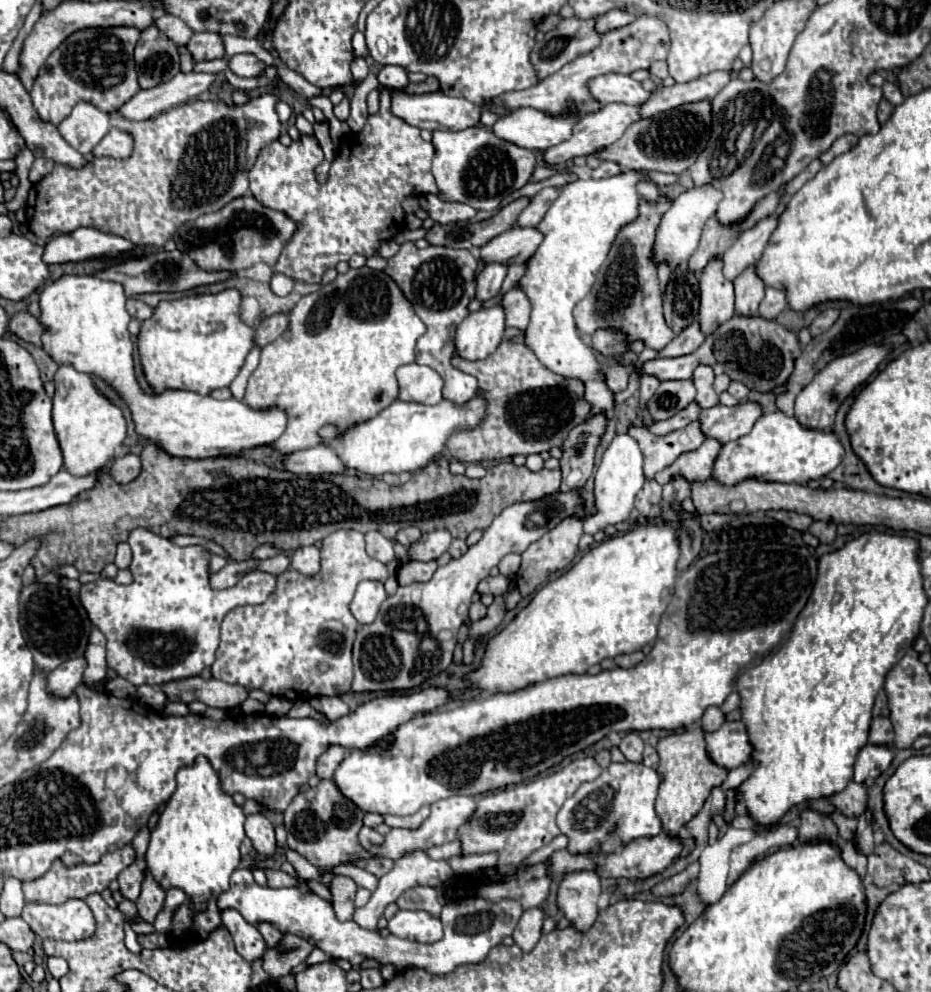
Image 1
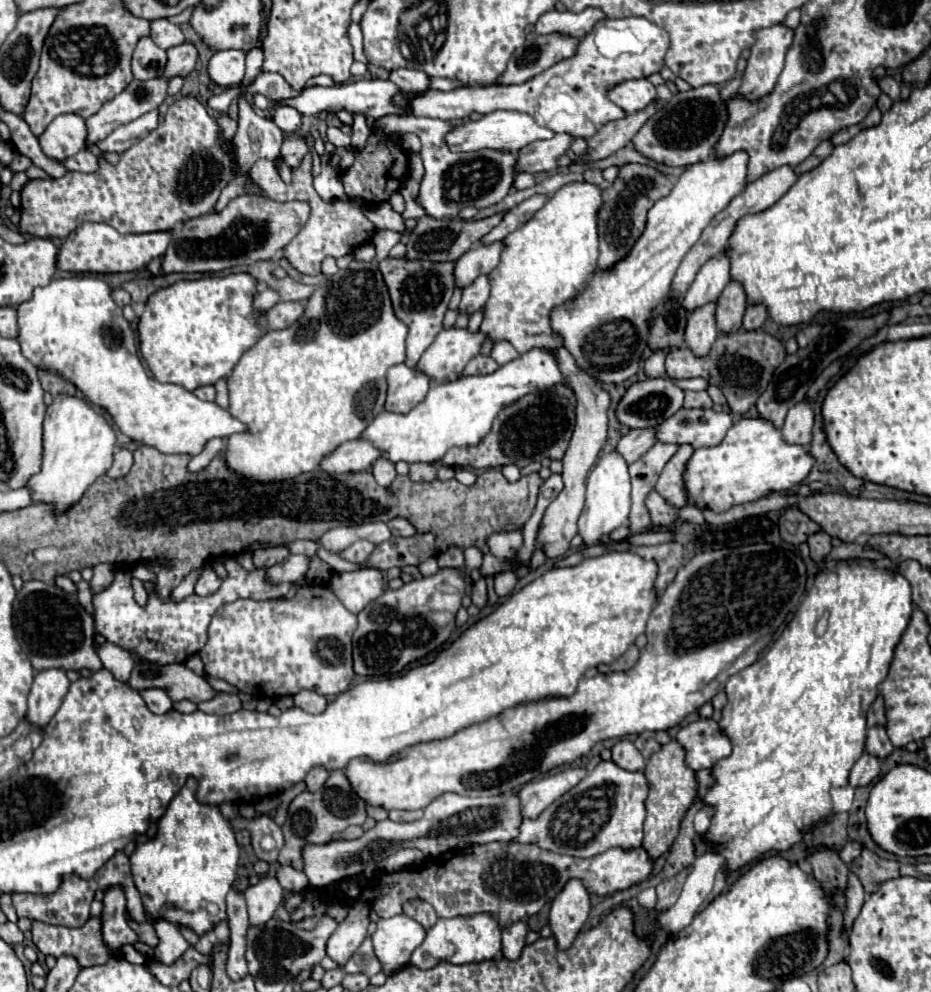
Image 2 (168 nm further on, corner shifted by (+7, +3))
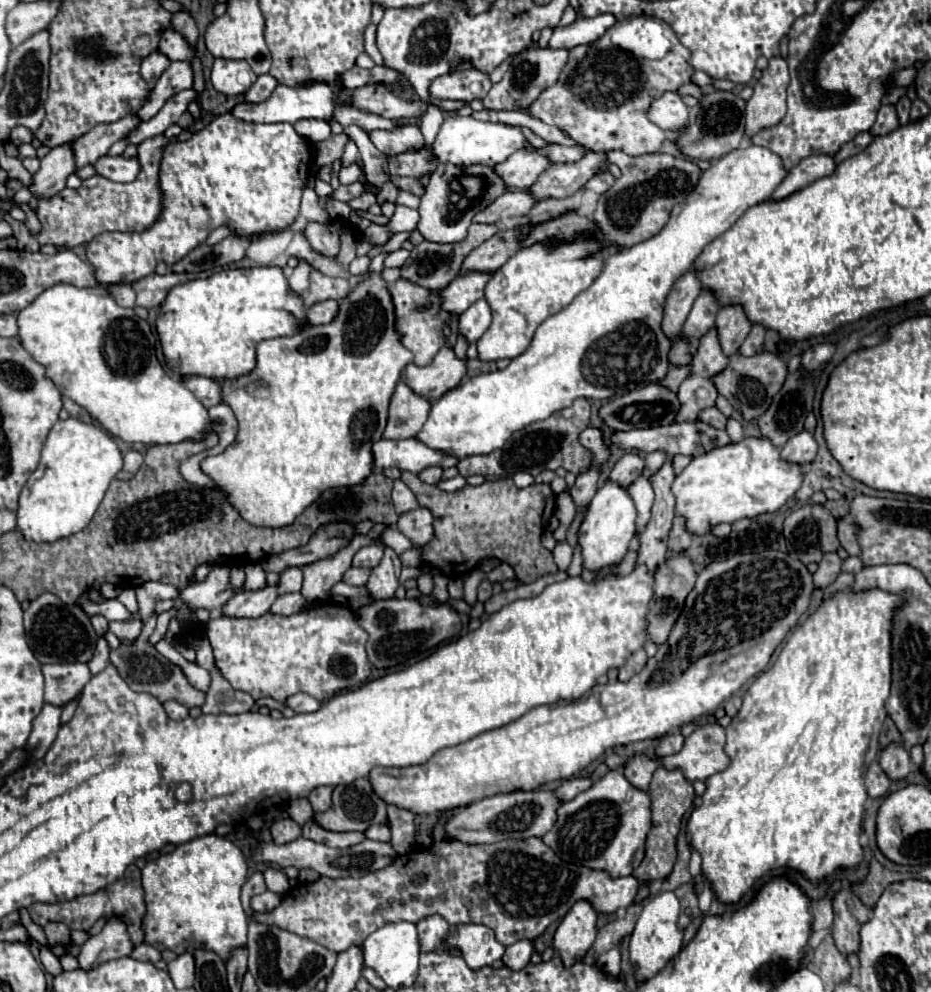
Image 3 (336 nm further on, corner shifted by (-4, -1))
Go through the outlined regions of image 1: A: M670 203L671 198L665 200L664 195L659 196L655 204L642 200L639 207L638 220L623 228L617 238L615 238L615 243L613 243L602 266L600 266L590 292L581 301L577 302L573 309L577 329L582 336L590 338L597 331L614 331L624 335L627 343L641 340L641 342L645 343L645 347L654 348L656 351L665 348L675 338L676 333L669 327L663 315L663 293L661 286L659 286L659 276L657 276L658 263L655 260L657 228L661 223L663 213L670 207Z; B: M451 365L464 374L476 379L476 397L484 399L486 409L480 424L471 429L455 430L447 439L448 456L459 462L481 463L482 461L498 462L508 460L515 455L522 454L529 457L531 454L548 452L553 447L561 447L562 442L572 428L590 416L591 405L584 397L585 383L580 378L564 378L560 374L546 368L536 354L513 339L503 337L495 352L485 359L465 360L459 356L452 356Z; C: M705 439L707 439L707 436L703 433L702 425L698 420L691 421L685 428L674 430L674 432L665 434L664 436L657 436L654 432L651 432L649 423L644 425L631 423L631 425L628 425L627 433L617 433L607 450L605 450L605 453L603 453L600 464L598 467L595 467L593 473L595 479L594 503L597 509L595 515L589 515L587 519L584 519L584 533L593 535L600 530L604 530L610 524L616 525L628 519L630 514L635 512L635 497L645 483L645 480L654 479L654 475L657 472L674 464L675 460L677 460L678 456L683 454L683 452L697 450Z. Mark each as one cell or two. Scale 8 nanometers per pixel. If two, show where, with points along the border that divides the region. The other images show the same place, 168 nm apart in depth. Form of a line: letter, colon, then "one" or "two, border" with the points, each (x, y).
A: one
B: one
C: two, border (627, 433), (638, 442), (641, 448), (643, 473), (646, 478)

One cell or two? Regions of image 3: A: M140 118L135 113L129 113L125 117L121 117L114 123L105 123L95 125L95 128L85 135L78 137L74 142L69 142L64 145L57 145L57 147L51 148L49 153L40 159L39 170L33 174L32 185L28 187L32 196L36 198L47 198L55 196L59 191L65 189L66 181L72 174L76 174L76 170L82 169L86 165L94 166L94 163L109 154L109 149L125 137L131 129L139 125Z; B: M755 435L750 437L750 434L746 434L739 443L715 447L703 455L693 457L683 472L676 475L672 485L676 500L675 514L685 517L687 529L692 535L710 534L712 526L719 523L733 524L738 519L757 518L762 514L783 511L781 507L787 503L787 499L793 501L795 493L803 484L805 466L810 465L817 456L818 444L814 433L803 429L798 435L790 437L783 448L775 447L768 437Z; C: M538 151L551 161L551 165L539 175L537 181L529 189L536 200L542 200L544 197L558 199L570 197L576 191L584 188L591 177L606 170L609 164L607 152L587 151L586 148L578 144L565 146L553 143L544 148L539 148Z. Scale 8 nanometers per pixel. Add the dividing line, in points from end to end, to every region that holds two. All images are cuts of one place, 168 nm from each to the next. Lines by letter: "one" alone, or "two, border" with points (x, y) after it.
A: two, border (73, 142), (71, 147), (76, 169)
B: two, border (780, 448), (779, 455), (783, 459), (804, 466)
C: two, border (587, 151), (580, 159), (574, 162), (555, 162), (551, 164)

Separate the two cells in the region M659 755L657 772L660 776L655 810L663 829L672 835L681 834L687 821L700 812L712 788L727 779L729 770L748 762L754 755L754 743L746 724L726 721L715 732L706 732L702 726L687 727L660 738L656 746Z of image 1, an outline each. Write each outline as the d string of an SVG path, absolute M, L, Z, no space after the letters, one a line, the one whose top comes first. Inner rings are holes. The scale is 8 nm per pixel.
M726 721L715 732L706 732L706 741L711 760L729 770L748 762L754 755L754 743L741 721Z
M702 726L687 727L660 738L656 746L659 755L657 772L660 776L655 810L663 829L672 835L681 834L687 821L700 812L712 788L727 779L729 769L718 766L707 752L706 730Z

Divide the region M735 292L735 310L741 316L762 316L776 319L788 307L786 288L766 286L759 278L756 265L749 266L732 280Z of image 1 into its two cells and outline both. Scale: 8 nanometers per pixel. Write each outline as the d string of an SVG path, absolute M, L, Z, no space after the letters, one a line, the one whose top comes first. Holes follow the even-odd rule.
M756 265L745 268L732 282L736 313L741 316L757 316L767 286L759 278Z
M768 285L765 288L765 297L758 309L758 316L769 320L776 319L786 307L788 307L786 288Z

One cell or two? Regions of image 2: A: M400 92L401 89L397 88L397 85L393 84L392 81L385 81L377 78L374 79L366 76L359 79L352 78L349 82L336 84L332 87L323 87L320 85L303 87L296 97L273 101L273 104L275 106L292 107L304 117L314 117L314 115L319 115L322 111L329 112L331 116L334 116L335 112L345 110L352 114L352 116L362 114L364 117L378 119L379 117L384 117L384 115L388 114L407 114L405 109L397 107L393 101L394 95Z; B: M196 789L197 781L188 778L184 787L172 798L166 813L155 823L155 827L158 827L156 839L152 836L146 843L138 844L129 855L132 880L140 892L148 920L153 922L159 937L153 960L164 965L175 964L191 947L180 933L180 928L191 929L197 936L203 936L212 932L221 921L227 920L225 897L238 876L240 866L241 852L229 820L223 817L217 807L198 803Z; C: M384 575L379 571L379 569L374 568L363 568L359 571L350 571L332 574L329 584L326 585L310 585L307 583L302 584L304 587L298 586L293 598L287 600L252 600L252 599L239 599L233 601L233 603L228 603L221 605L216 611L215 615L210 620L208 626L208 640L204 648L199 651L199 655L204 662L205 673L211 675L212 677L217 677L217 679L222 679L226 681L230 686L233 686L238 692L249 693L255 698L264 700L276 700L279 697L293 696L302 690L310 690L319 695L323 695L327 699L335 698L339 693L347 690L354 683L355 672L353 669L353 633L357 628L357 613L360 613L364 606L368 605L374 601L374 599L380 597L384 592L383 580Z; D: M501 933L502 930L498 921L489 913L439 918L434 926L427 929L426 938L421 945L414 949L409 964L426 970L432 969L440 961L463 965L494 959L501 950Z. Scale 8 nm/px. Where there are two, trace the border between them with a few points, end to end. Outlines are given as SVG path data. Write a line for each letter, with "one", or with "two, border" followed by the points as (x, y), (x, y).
A: one
B: two, border (153, 922), (163, 919), (166, 922), (175, 924), (179, 928)
C: two, border (329, 584), (328, 586), (333, 594), (349, 610), (356, 614)
D: one

